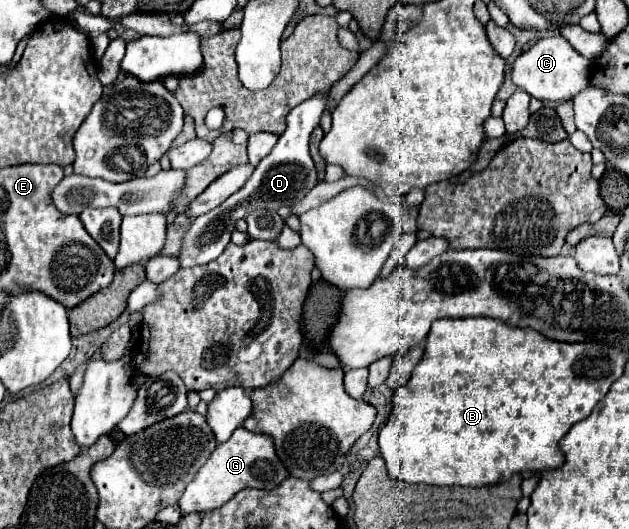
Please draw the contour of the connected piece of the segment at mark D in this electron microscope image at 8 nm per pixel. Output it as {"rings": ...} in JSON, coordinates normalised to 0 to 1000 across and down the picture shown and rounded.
{"rings":[[[521,174],[499,178],[496,185],[483,189],[480,197],[474,197],[458,212],[452,253],[445,253],[445,265],[439,268],[432,287],[417,299],[417,306],[407,314],[394,344],[378,363],[372,363],[362,378],[356,378],[350,389],[343,389],[340,397],[328,401],[324,408],[305,420],[305,427],[293,442],[293,457],[283,480],[286,507],[305,507],[305,503],[331,499],[343,491],[356,476],[359,461],[366,457],[366,442],[372,439],[372,420],[388,412],[394,397],[401,393],[442,397],[445,389],[464,389],[471,378],[483,374],[502,352],[506,336],[502,336],[496,295],[490,287],[490,261],[496,246],[506,238],[509,219],[518,204],[518,193],[521,193]]]}

